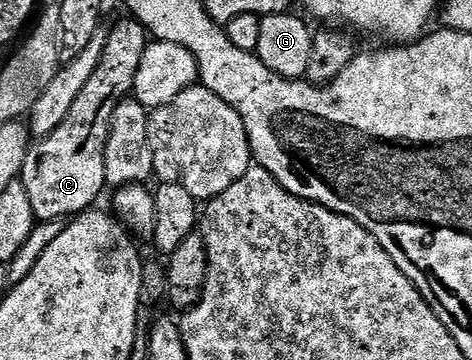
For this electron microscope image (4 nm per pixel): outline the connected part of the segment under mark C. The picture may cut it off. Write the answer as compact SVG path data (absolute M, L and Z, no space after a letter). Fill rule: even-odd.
M125 17L114 28L109 28L104 53L100 57L100 65L96 65L96 73L84 85L80 97L72 105L68 117L56 128L47 139L35 142L26 155L22 166L20 181L24 189L28 189L28 201L32 201L32 213L35 220L44 223L66 221L75 215L81 215L95 206L101 191L107 190L104 173L104 149L108 141L108 129L112 121L112 113L120 101L133 92L136 72L140 69L140 61L144 57L144 49L148 42L146 26L133 17Z

